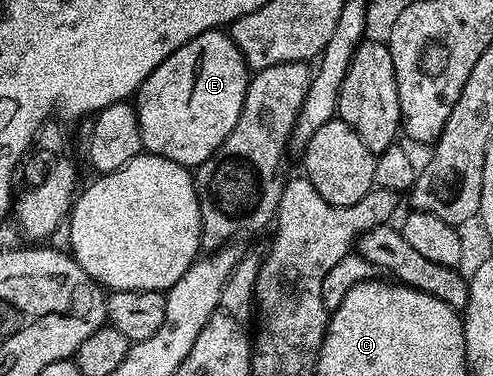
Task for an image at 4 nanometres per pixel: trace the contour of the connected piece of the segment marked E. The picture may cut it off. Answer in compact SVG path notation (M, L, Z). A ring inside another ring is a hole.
M222 29L201 32L189 44L181 44L177 52L173 52L139 86L133 98L133 105L139 117L143 150L148 154L156 154L165 160L173 160L188 168L198 168L233 132L233 124L241 116L241 108L245 104L245 92L249 81L249 71L237 44L230 33Z

